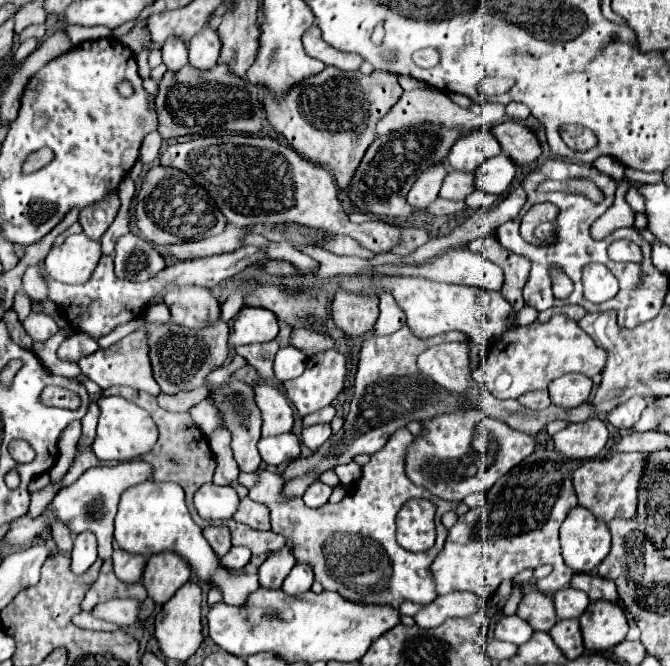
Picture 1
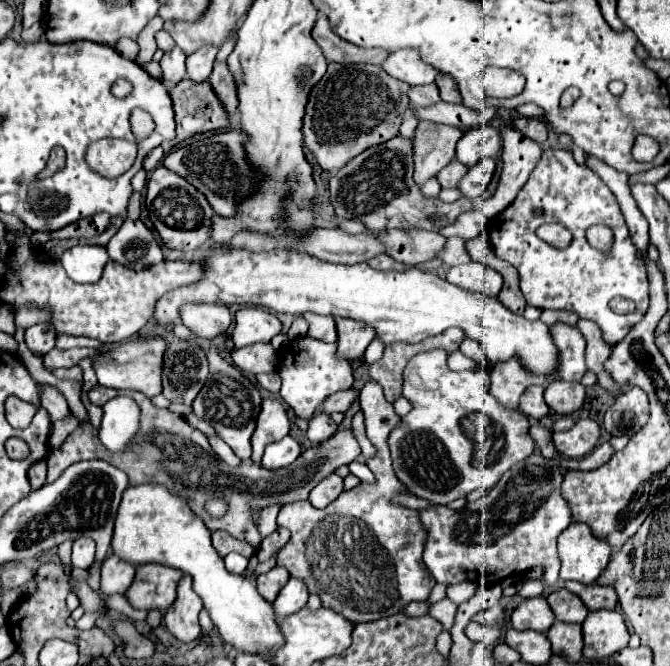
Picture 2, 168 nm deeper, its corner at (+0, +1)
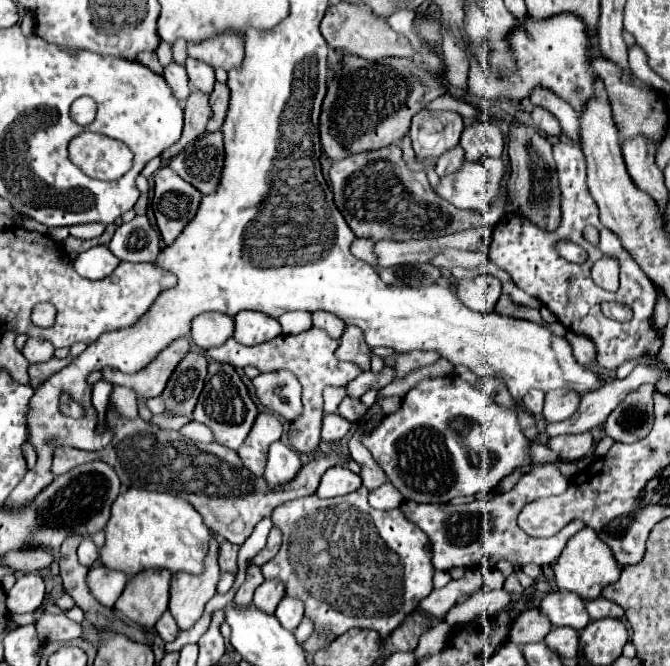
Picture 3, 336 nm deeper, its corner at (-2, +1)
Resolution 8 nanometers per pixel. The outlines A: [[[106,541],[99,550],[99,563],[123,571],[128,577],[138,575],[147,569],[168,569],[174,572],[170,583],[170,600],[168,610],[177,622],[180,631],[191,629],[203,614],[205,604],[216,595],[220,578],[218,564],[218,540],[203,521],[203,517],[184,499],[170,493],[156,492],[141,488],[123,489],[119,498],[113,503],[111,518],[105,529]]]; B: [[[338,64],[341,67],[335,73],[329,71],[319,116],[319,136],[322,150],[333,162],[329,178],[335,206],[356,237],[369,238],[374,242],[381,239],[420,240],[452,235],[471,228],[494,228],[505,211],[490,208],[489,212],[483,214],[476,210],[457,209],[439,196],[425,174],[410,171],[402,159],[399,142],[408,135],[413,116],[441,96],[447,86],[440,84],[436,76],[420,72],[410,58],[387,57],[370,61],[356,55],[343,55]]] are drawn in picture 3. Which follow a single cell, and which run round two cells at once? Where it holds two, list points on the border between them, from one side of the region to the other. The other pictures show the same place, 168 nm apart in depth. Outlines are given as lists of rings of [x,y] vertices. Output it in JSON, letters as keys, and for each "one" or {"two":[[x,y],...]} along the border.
{"A":{"two":[[212,536],[203,559],[205,568],[202,573],[174,573]]},"B":{"two":[[398,144],[392,143],[377,149],[353,153],[333,162]]}}

